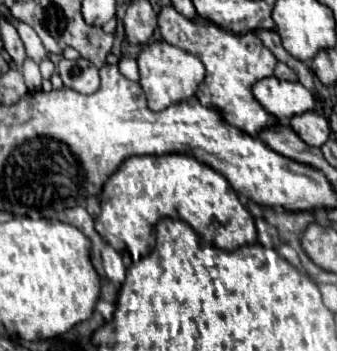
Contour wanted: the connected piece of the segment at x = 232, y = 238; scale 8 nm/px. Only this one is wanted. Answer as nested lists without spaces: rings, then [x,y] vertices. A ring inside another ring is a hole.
[[[163,154],[163,156],[131,156],[127,158],[113,176],[109,176],[107,184],[101,192],[101,214],[95,219],[95,229],[99,235],[113,248],[117,249],[117,241],[123,242],[133,262],[139,261],[149,250],[153,250],[155,242],[155,224],[159,218],[181,218],[185,220],[205,242],[221,248],[221,250],[237,250],[239,246],[257,242],[257,230],[253,216],[239,202],[237,194],[229,186],[229,182],[217,174],[207,164],[201,164],[193,156],[185,154]]]

